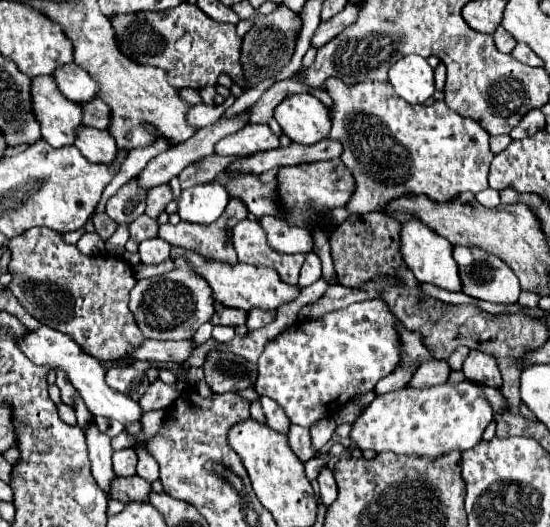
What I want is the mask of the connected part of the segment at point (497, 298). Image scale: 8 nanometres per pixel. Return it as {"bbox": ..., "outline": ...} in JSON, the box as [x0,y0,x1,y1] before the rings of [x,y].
{"bbox":[453,246,521,304],"outline":[[[469,246],[453,248],[463,292],[495,304],[515,304],[521,294],[517,276],[497,256],[491,256],[485,250],[475,250],[475,254],[477,256],[473,256]]]}

